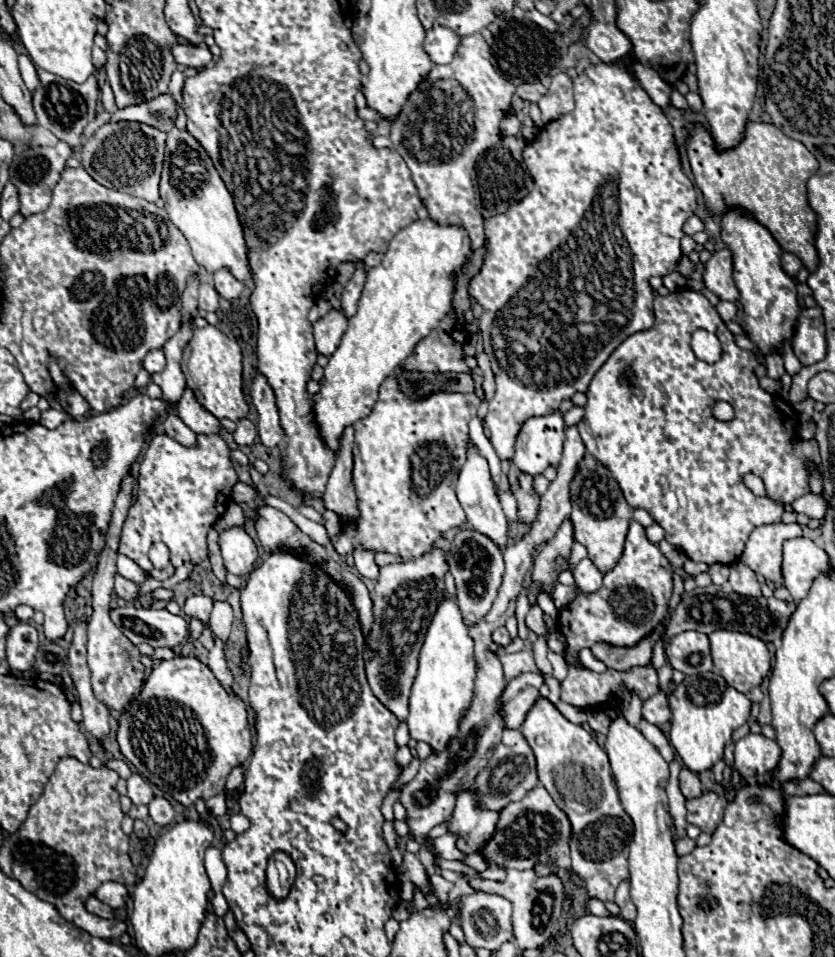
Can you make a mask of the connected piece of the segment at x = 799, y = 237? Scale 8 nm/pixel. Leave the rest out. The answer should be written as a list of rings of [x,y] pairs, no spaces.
[[[748,122],[744,140],[732,150],[718,152],[710,132],[704,126],[694,126],[688,142],[688,158],[696,186],[702,190],[706,206],[716,216],[734,206],[748,210],[770,230],[782,250],[796,254],[810,272],[816,270],[816,214],[808,204],[806,182],[818,170],[818,162],[802,142],[788,138],[774,124]]]

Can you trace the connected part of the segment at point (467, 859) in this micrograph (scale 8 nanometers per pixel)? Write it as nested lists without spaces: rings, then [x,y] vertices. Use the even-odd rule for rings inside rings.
[[[466,788],[456,794],[456,806],[448,820],[448,832],[456,834],[456,848],[464,854],[462,862],[476,872],[490,868],[488,860],[482,856],[482,848],[496,832],[498,818],[500,812],[478,808],[474,788]]]

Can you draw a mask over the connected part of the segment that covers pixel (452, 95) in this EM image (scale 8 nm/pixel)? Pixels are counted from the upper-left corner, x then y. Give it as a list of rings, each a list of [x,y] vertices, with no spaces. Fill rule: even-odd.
[[[480,34],[464,36],[456,58],[448,66],[434,66],[430,70],[430,74],[418,84],[416,92],[410,94],[410,98],[406,100],[406,104],[402,106],[390,130],[390,140],[394,144],[394,150],[404,158],[406,166],[410,168],[412,180],[418,188],[420,200],[426,206],[430,218],[438,222],[440,226],[456,224],[456,226],[466,228],[472,250],[478,250],[484,244],[482,216],[474,200],[474,182],[472,182],[474,164],[476,164],[476,158],[484,150],[500,142],[498,124],[508,114],[510,100],[516,90],[514,84],[510,84],[505,76],[494,67],[492,59],[491,48],[488,48],[488,44],[484,42]]]

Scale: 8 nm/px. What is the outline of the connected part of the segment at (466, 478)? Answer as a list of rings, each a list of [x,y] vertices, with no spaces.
[[[468,444],[468,460],[462,466],[462,470],[458,472],[458,482],[456,482],[456,496],[466,512],[466,522],[470,524],[470,528],[474,528],[476,532],[486,534],[494,544],[504,546],[508,540],[508,520],[502,512],[498,494],[494,490],[492,484],[492,476],[490,476],[490,468],[486,458],[478,452],[478,448],[474,444]]]

